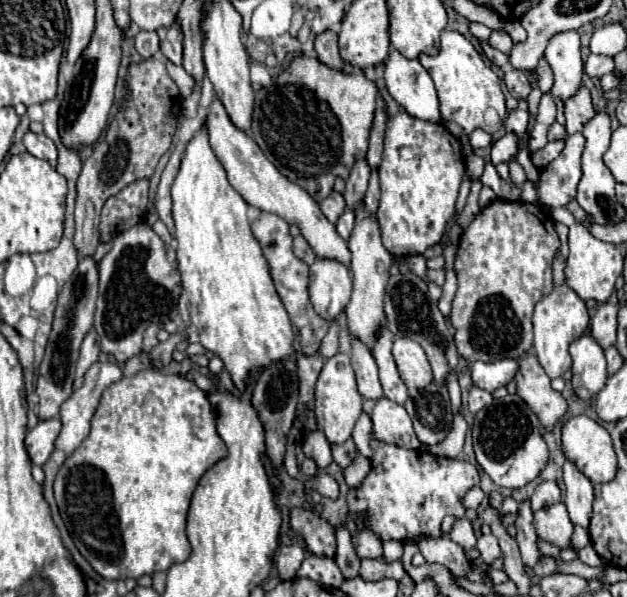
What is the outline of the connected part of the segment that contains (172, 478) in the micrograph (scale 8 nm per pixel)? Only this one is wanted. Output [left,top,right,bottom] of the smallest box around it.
[54,369,226,579]

